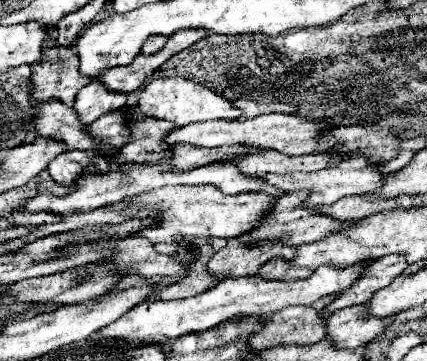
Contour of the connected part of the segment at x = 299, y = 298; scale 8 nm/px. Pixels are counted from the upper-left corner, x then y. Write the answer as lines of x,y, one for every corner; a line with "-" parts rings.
360,261
352,267
332,267
324,265
318,267
308,279
300,281
274,281
274,279
260,279
260,275
240,277
240,279
226,279
214,289
180,301
144,301
136,307
132,307
126,315
122,315
118,321
104,327
100,333
112,339
126,339
126,341
146,341
150,337
182,337
188,333
198,333
204,329
210,329
218,325
220,321
242,317
242,315
270,315
274,311
280,311
290,305
308,305
318,301
320,297
334,295
344,291
344,287
350,287
356,277
360,277
360,271
368,267
370,261

